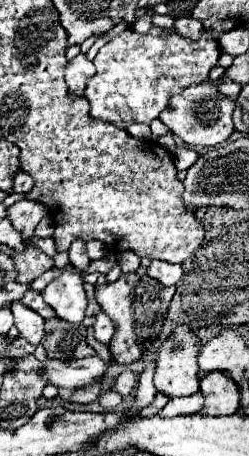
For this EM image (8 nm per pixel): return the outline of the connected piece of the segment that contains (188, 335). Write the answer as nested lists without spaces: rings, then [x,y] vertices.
[[[177,326],[167,340],[163,340],[161,348],[157,350],[157,370],[155,370],[155,388],[163,394],[167,394],[169,398],[175,396],[191,396],[199,390],[199,336],[195,334],[195,330],[191,330],[189,326]]]

